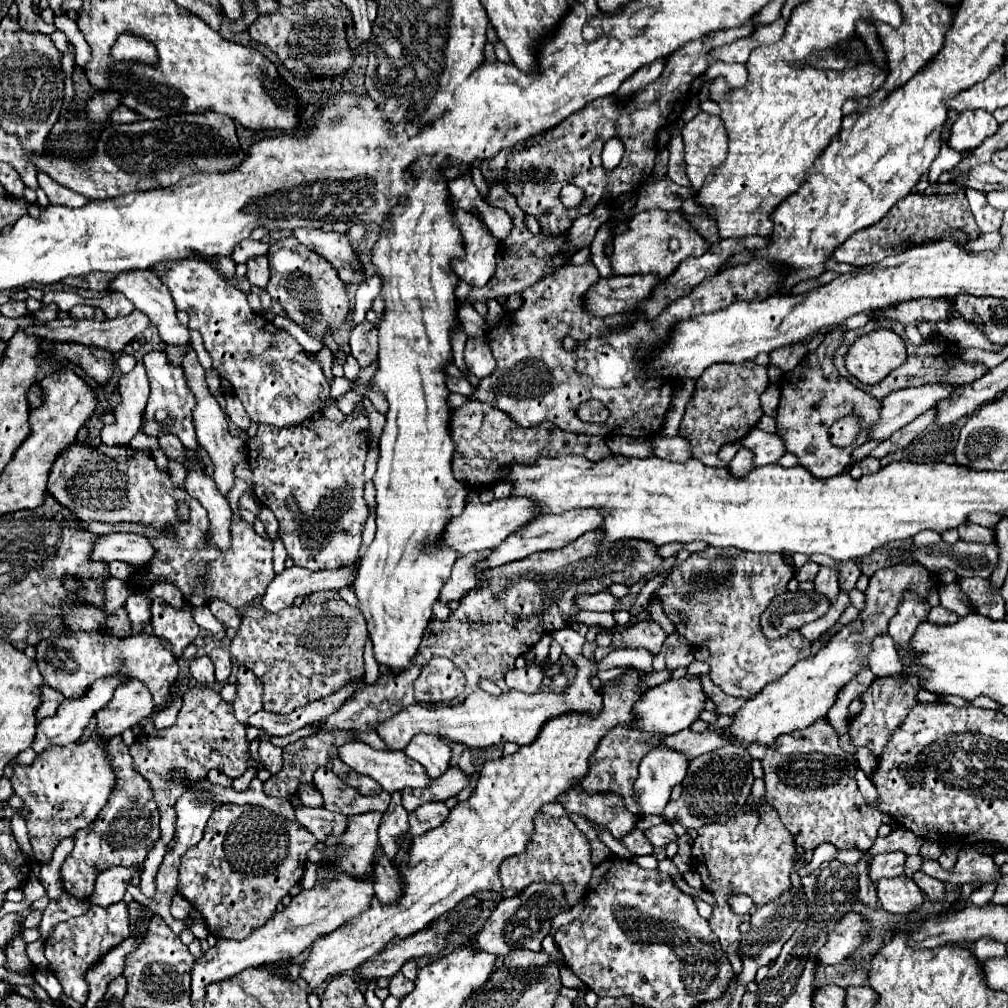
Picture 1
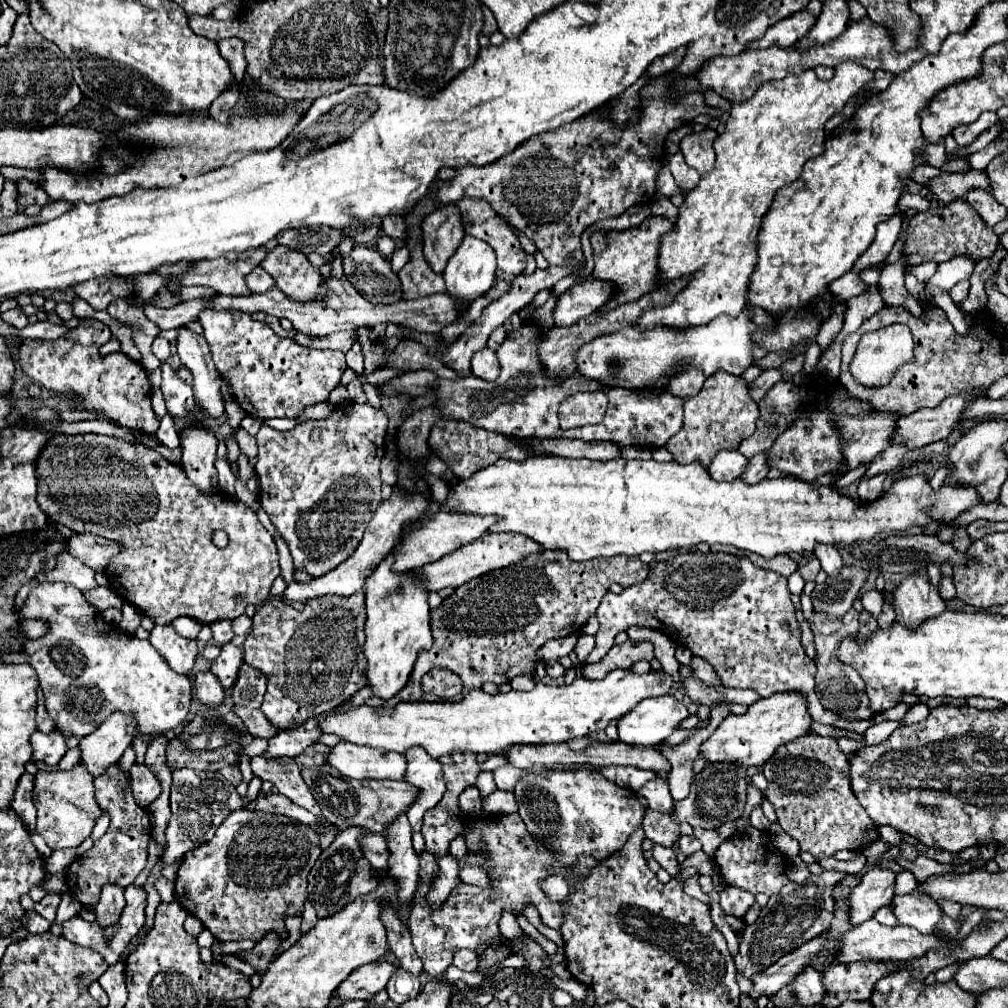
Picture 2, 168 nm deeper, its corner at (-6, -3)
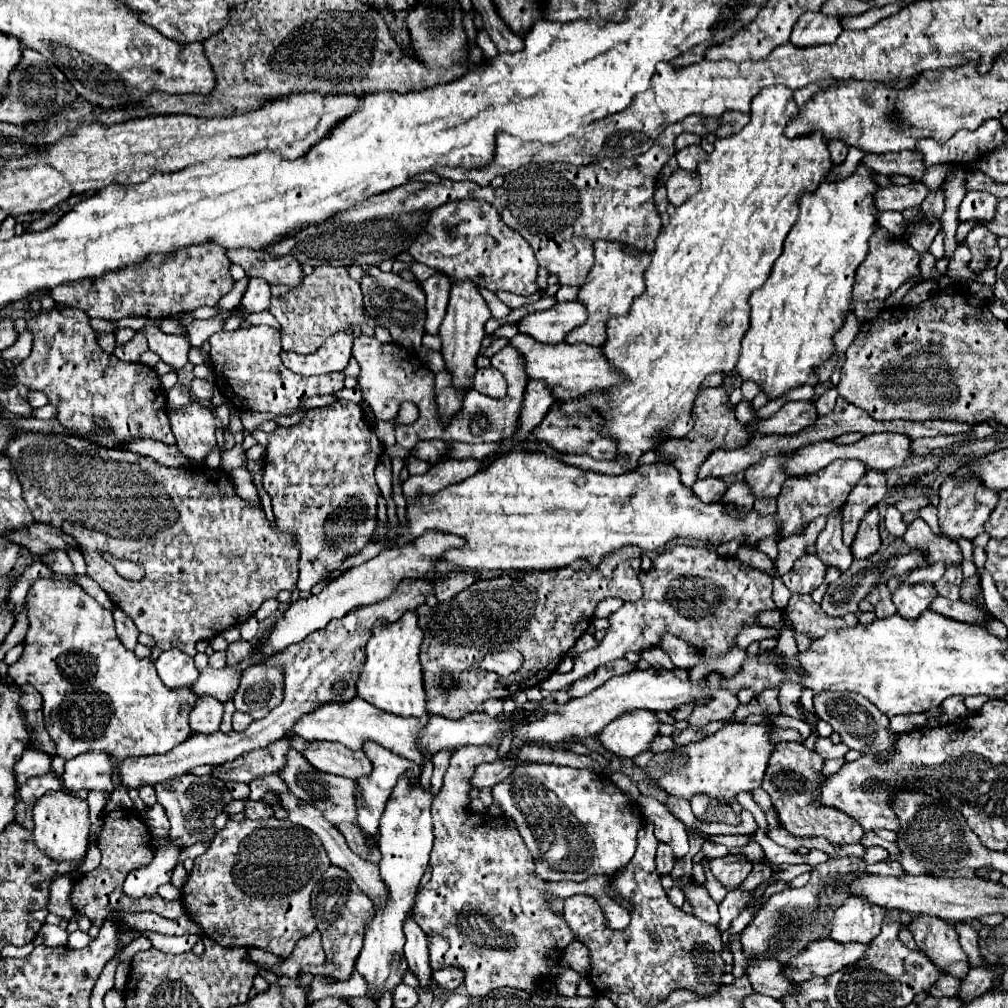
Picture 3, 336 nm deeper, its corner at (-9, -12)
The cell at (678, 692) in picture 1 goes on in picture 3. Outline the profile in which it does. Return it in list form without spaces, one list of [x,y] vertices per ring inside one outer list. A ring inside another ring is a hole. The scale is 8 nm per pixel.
[[[634,710],[614,720],[614,724],[608,724],[606,732],[598,738],[608,752],[618,754],[620,758],[636,758],[650,748],[654,736],[658,736],[660,724],[662,722],[654,712]]]

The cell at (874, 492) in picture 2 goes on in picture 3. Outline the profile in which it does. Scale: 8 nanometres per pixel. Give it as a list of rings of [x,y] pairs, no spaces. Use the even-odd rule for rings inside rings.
[[[874,506],[864,514],[864,518],[862,518],[862,522],[858,526],[856,538],[854,538],[852,546],[850,546],[854,558],[868,558],[880,548],[878,522],[880,522],[880,516],[878,516],[878,508]]]

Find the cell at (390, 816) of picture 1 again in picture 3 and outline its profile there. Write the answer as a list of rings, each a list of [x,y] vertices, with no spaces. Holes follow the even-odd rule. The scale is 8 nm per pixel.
[[[410,912],[410,916],[406,916],[404,934],[406,934],[404,956],[406,956],[408,968],[418,976],[420,984],[424,986],[424,990],[428,990],[428,984],[430,984],[430,980],[432,980],[432,978],[430,978],[430,976],[432,976],[432,970],[430,970],[430,966],[428,966],[426,934],[424,934],[422,928],[416,924],[412,912]]]

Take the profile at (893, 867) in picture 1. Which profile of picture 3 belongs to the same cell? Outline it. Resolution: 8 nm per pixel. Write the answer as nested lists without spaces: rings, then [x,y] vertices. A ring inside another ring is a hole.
[[[848,896],[832,922],[830,938],[836,942],[872,942],[882,926],[886,908],[866,902],[860,896]]]

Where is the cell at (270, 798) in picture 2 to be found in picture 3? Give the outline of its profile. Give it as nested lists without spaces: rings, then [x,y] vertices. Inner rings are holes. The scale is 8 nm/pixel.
[[[248,800],[244,814],[250,820],[266,820],[266,818],[272,818],[274,816],[274,808],[268,802],[264,802],[264,800],[258,800],[258,802]]]

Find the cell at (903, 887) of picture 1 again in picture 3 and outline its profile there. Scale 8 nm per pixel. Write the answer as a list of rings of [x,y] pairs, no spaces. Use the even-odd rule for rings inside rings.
[[[918,916],[908,924],[918,948],[938,964],[938,968],[946,970],[952,976],[964,976],[970,968],[966,954],[958,944],[958,934],[954,924],[940,920],[938,916]]]

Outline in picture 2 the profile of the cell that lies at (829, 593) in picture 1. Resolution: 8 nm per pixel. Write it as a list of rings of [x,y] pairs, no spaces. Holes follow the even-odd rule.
[[[815,547],[813,553],[821,561],[821,569],[827,575],[837,575],[839,569],[843,567],[843,559],[841,559],[841,553],[839,553],[839,547]]]

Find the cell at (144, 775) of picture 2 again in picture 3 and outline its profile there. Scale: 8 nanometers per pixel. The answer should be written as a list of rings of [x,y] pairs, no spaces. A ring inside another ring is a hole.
[[[154,804],[154,806],[146,806],[144,808],[144,816],[146,816],[146,824],[152,832],[152,836],[168,836],[168,830],[170,830],[170,824],[168,824],[168,818],[164,814],[164,808],[160,808],[160,804]]]

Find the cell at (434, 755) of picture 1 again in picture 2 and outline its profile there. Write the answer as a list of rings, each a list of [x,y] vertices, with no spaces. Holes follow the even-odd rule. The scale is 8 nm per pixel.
[[[411,747],[405,751],[407,759],[407,781],[417,789],[417,797],[411,803],[411,807],[405,811],[411,829],[421,831],[423,825],[423,815],[439,803],[445,791],[445,781],[441,773],[441,763],[433,757],[429,757],[421,747]]]

